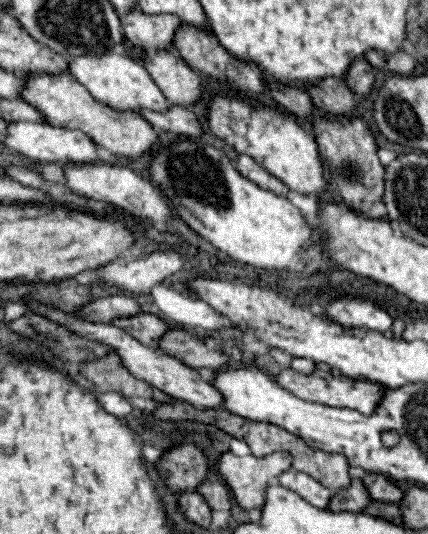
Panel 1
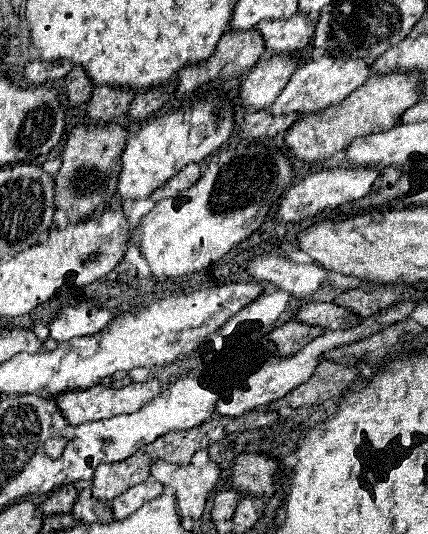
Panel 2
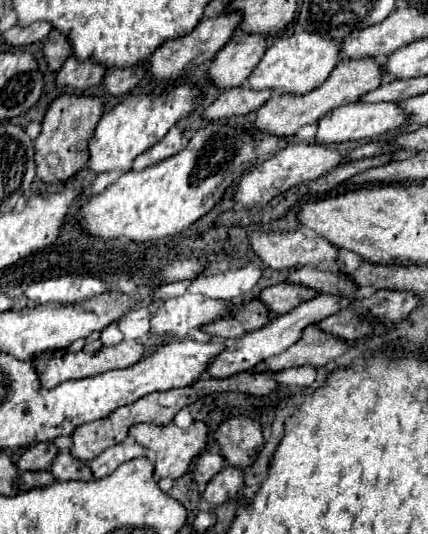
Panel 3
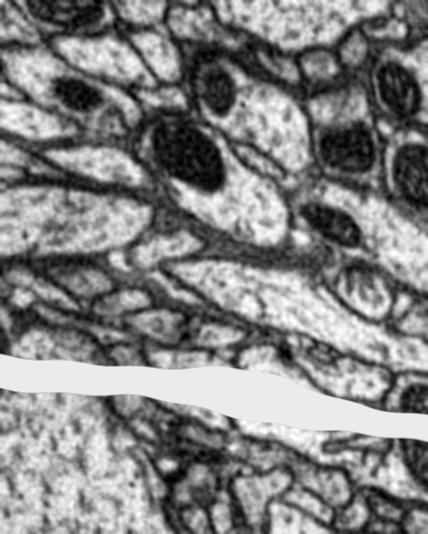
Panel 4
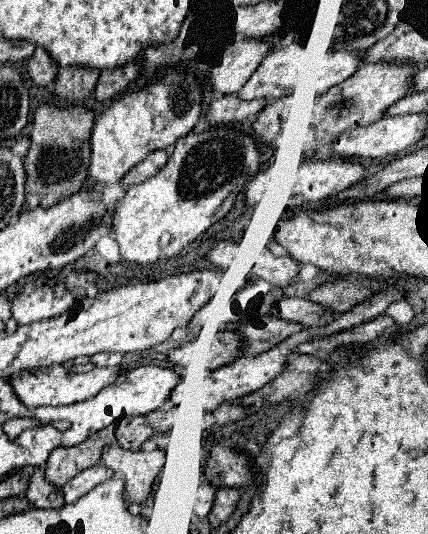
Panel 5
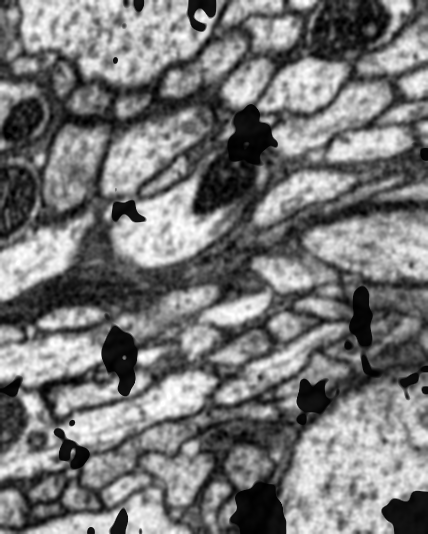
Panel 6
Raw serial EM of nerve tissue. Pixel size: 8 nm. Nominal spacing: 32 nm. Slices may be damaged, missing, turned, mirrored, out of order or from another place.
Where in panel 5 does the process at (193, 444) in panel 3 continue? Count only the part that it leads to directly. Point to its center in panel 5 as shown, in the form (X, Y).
(141, 469)

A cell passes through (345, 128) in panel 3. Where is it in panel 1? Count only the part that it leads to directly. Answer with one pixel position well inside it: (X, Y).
(39, 142)

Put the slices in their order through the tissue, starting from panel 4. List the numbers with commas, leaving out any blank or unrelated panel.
4, 5, 2, 1, 6, 3

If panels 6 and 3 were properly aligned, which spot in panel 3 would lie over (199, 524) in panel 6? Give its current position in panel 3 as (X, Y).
(186, 496)

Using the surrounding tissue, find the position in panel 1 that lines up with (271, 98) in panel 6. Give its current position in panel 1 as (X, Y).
(156, 98)

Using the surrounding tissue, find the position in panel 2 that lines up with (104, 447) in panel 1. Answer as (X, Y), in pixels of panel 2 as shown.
(339, 452)

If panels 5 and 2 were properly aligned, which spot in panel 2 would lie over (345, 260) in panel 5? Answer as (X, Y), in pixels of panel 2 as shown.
(367, 266)

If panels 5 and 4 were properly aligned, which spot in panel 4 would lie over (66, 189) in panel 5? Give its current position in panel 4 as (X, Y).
(342, 178)

